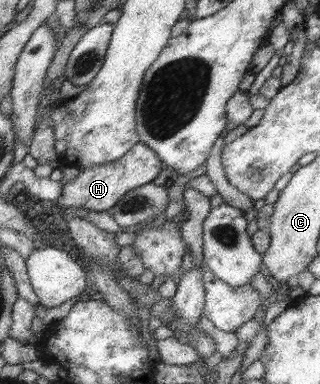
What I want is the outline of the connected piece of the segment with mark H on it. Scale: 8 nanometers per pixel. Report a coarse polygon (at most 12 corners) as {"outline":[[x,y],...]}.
{"outline":[[149,145],[77,166],[59,208],[113,209],[166,168]]}

